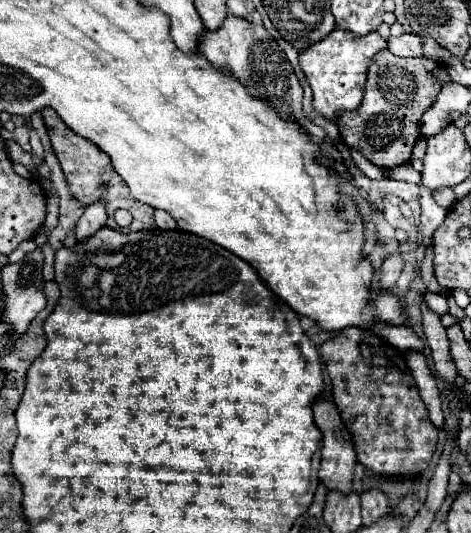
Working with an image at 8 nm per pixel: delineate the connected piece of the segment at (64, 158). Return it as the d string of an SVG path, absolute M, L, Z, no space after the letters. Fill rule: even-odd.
M43 108L41 110L43 114L43 120L47 124L47 132L49 132L49 138L51 138L51 146L55 150L55 156L63 168L63 174L67 178L67 184L69 184L69 190L71 194L81 200L83 206L89 206L97 200L103 200L105 206L107 206L107 212L109 212L109 220L107 220L107 226L111 230L117 230L117 232L153 232L157 226L155 226L155 208L151 206L145 206L141 204L139 200L135 200L131 194L129 194L129 188L127 184L121 180L121 176L115 172L115 168L111 166L111 160L109 156L99 150L97 146L93 146L89 140L81 138L79 134L75 134L59 116L53 108ZM101 184L109 184L107 190L101 190ZM117 208L125 208L133 214L133 222L127 226L127 228L119 228L113 220L113 212Z

